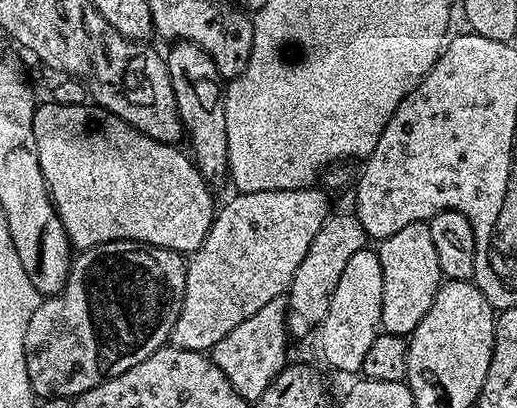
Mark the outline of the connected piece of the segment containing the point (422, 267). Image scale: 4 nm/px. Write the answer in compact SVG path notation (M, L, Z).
M417 221L408 223L408 227L400 227L396 235L388 235L383 241L377 242L376 252L380 259L380 271L384 271L382 329L406 337L413 333L420 319L428 315L428 307L432 307L438 286L444 281L429 224Z

